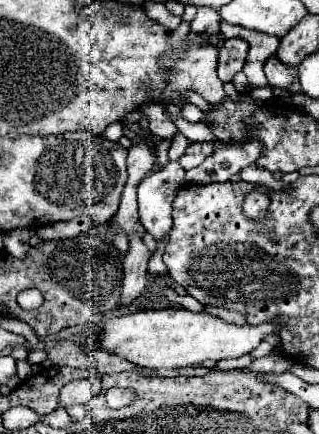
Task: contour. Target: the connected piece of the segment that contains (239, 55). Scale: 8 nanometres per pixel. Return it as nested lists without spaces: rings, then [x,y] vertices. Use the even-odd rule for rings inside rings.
[[[239,37],[225,39],[223,47],[219,49],[219,69],[217,69],[219,79],[223,83],[231,83],[235,73],[242,70],[247,51],[249,51],[249,43],[245,39]]]

